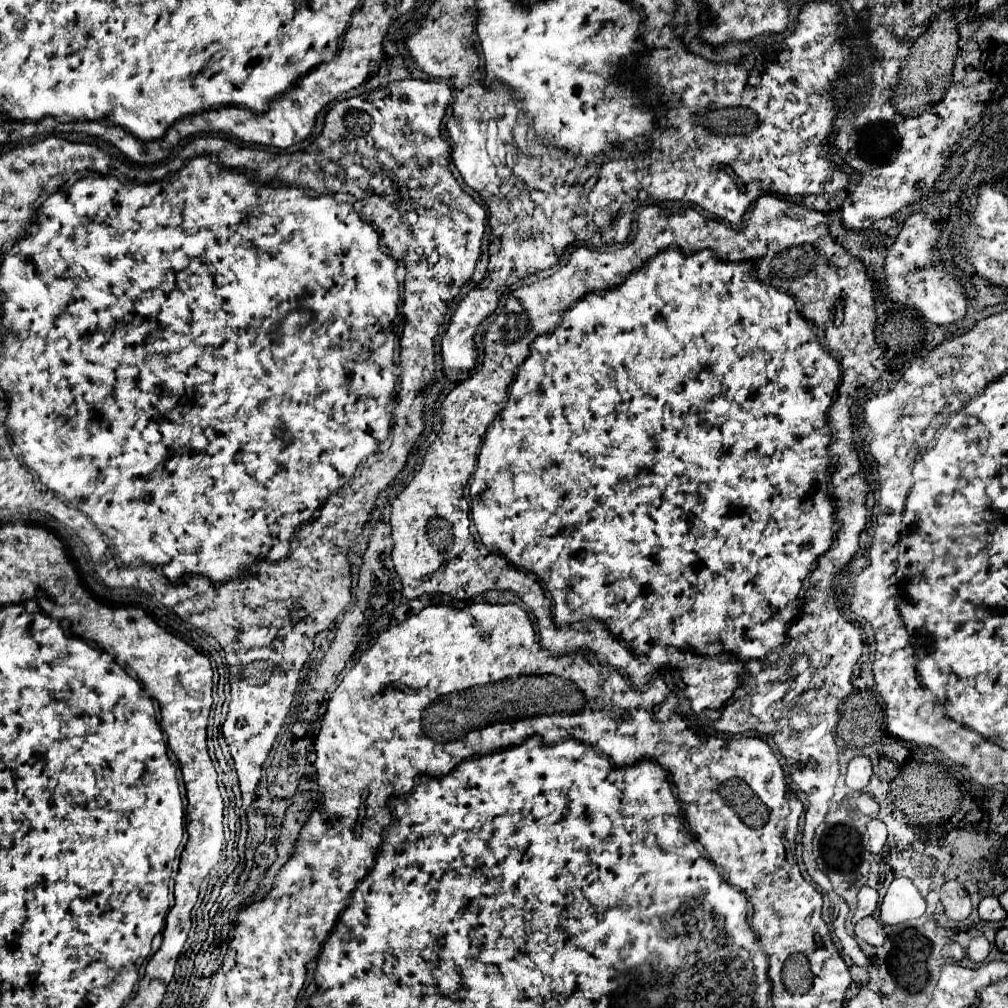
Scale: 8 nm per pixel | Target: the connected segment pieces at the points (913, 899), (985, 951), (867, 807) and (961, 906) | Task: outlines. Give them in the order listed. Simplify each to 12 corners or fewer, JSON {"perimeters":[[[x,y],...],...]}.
{"perimeters":[[[895,879],[879,921],[897,925],[925,913],[925,899],[909,879]],[[985,937],[971,939],[967,955],[981,963],[989,955],[989,943]],[[861,793],[857,809],[863,815],[875,817],[879,805],[871,795]],[[957,881],[941,887],[941,903],[953,921],[971,913],[971,899]]]}

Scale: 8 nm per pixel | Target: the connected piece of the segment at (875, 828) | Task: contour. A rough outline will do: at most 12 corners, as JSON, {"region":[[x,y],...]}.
{"region":[[879,819],[867,823],[871,853],[877,855],[887,839],[885,823]]}

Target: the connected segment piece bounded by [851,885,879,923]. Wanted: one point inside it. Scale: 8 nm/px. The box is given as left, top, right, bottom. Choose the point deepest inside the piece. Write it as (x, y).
(868, 897)

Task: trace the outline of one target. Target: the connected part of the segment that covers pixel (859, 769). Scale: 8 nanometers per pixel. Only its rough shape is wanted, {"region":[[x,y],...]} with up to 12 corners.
{"region":[[853,757],[845,783],[853,791],[863,791],[869,783],[871,759]]}

